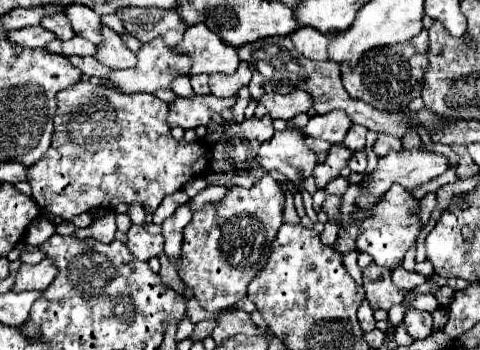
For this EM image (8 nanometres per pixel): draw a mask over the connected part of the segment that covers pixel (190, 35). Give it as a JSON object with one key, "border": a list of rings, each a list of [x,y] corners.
{"border":[[[201,23],[187,27],[181,43],[177,43],[173,51],[191,57],[191,71],[187,73],[189,77],[201,73],[231,75],[239,65],[237,49],[229,47],[227,43],[221,43],[221,39],[217,39],[217,35]]]}

